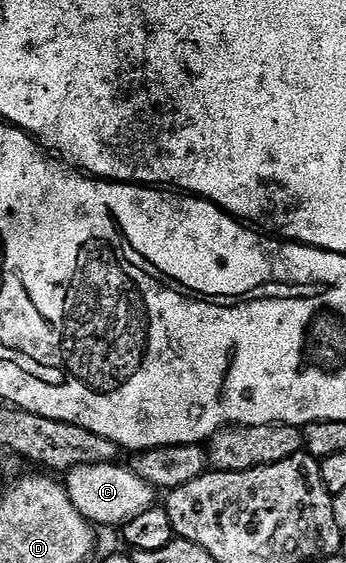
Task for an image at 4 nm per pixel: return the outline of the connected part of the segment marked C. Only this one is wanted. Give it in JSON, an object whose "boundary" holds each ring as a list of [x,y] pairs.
{"boundary":[[[121,463],[97,464],[96,466],[76,466],[65,473],[64,487],[68,498],[72,498],[72,506],[80,510],[84,519],[91,525],[115,524],[121,526],[127,520],[136,518],[136,514],[144,514],[144,510],[155,507],[156,490],[148,482],[144,482],[129,467],[121,468]]]}

